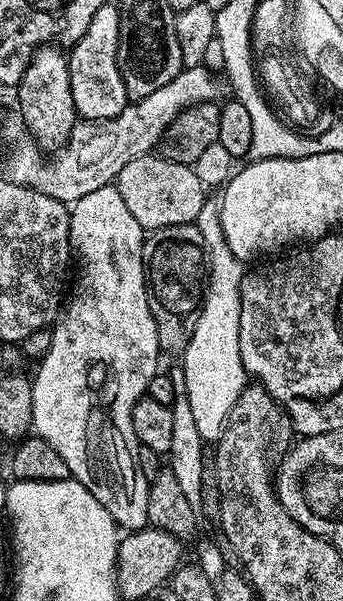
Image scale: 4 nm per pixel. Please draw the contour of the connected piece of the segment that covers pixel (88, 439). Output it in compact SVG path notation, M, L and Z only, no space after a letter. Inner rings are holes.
M115 185L88 193L81 197L81 201L70 204L69 210L69 237L77 267L79 263L79 280L72 291L70 288L59 318L50 328L49 353L38 360L36 367L39 368L31 379L31 426L34 434L57 449L65 465L69 465L71 478L85 485L85 489L105 505L116 527L127 533L142 531L148 526L149 480L140 473L135 459L133 409L137 401L146 396L149 381L161 371L157 325L147 300L147 268L143 254L145 232L141 225L137 225L137 217L129 213Z

